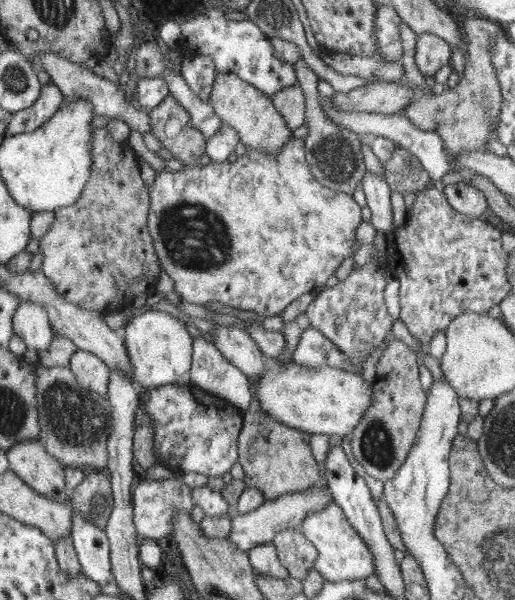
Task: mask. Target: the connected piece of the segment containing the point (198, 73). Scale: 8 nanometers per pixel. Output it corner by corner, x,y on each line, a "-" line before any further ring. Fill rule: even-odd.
185,54
181,62
181,74
199,100
209,102
216,78
213,59
205,55

